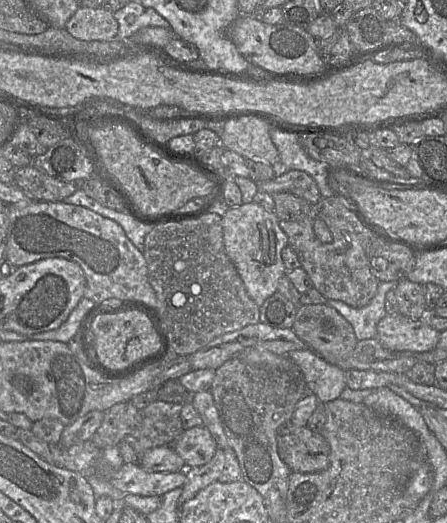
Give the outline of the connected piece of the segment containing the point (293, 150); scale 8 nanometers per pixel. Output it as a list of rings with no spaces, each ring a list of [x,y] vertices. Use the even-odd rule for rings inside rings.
[[[270,129],[270,138],[275,145],[281,162],[281,170],[299,170],[308,173],[317,183],[322,198],[332,197],[326,175],[329,166],[326,163],[311,158],[300,144],[300,135]]]

